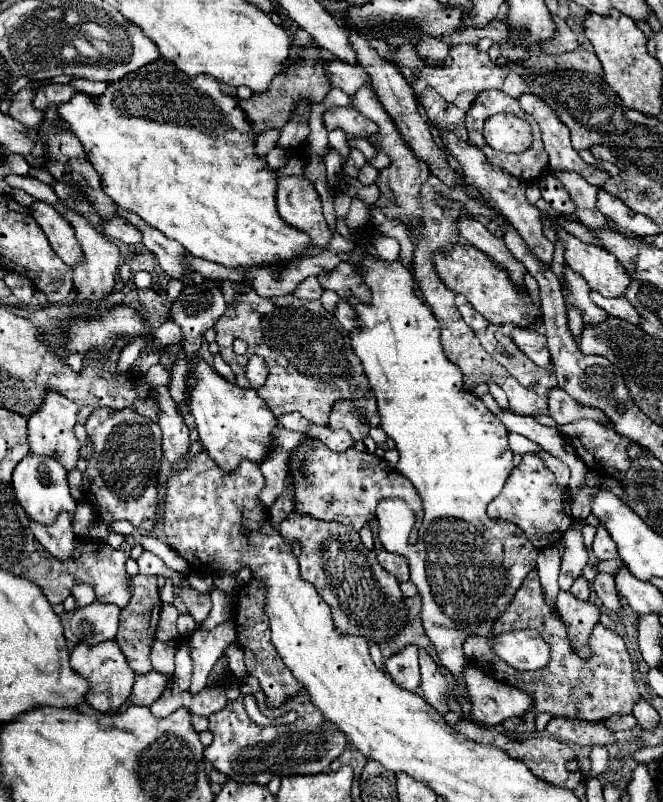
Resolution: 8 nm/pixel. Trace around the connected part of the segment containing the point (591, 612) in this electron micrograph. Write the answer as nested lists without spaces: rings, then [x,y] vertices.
[[[560,590],[556,598],[556,610],[568,628],[568,636],[572,640],[574,650],[578,652],[578,656],[588,658],[590,650],[586,646],[586,640],[588,634],[592,632],[592,626],[600,620],[598,606],[592,602],[582,602],[570,592]]]

